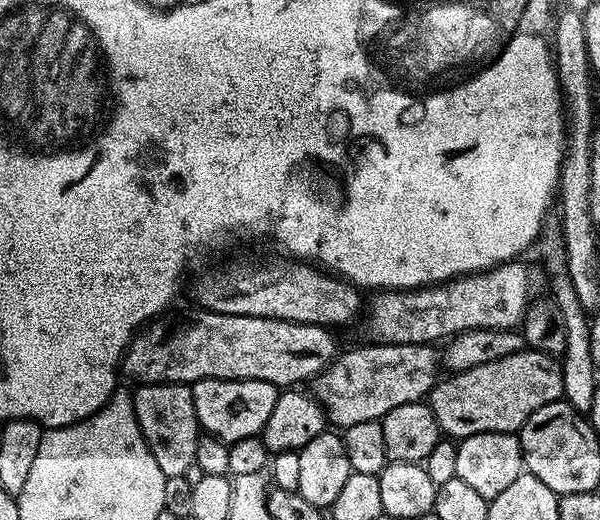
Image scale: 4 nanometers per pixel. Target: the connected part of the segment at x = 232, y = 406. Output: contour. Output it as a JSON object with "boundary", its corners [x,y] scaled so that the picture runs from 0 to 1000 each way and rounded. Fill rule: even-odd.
{"boundary":[[[328,731],[320,744],[332,825],[362,846],[377,848],[378,856],[393,852],[400,842],[435,835],[467,756],[465,740],[432,731]]]}

